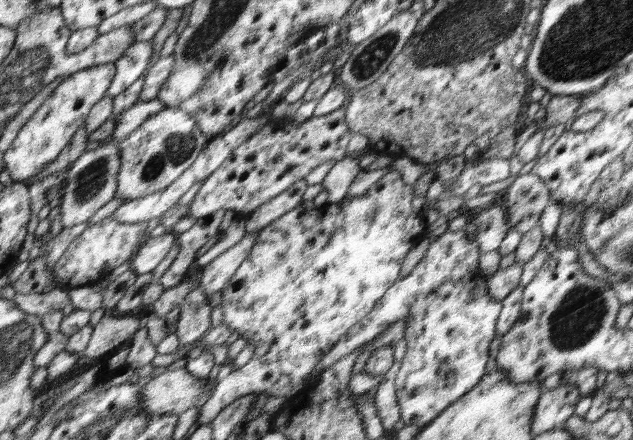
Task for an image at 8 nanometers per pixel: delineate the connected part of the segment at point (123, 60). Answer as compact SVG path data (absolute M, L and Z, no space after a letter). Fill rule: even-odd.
M152 41L134 42L120 59L114 61L116 74L113 76L107 95L116 97L140 78L142 72L148 68L152 54L154 54Z

